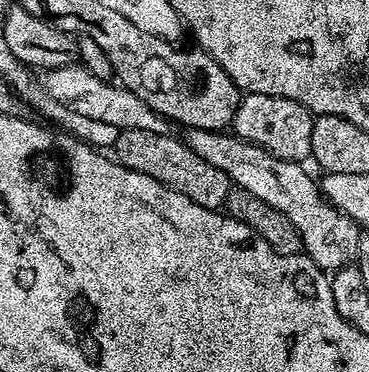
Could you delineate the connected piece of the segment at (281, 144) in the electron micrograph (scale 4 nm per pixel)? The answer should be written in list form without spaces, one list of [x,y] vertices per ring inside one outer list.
[[[247,93],[241,98],[233,116],[232,132],[263,147],[271,155],[288,161],[304,162],[311,154],[311,127],[314,114],[307,107],[295,103],[295,99],[283,99],[279,95]]]

